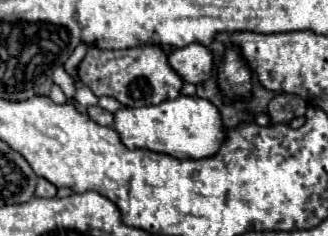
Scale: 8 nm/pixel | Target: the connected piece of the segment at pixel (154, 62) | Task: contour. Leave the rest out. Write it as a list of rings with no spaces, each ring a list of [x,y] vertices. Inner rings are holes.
[[[155,43],[119,51],[99,49],[97,45],[91,45],[77,67],[77,75],[97,97],[109,95],[127,107],[159,105],[161,101],[177,99],[185,85],[185,81],[181,81],[181,77],[177,77],[177,71],[169,65],[167,53]]]

